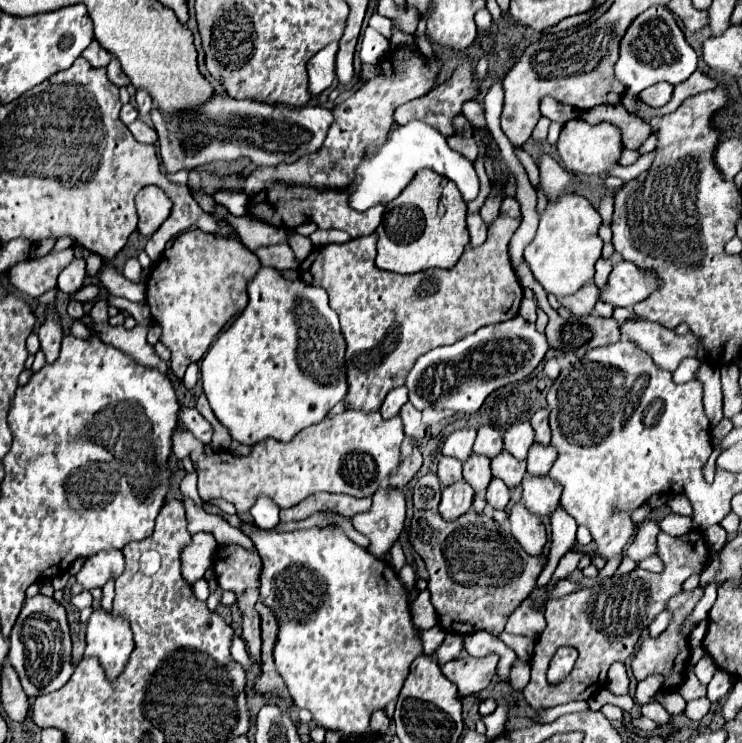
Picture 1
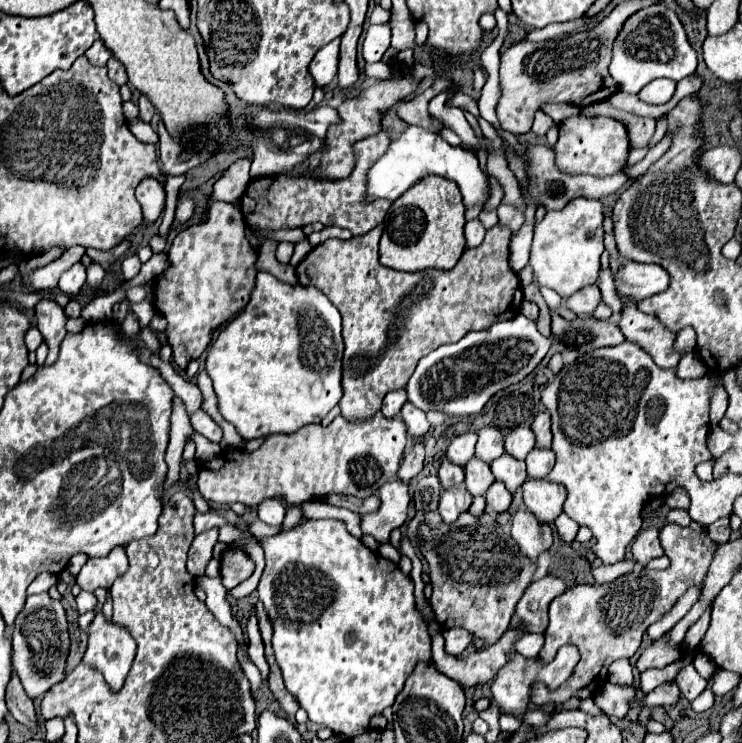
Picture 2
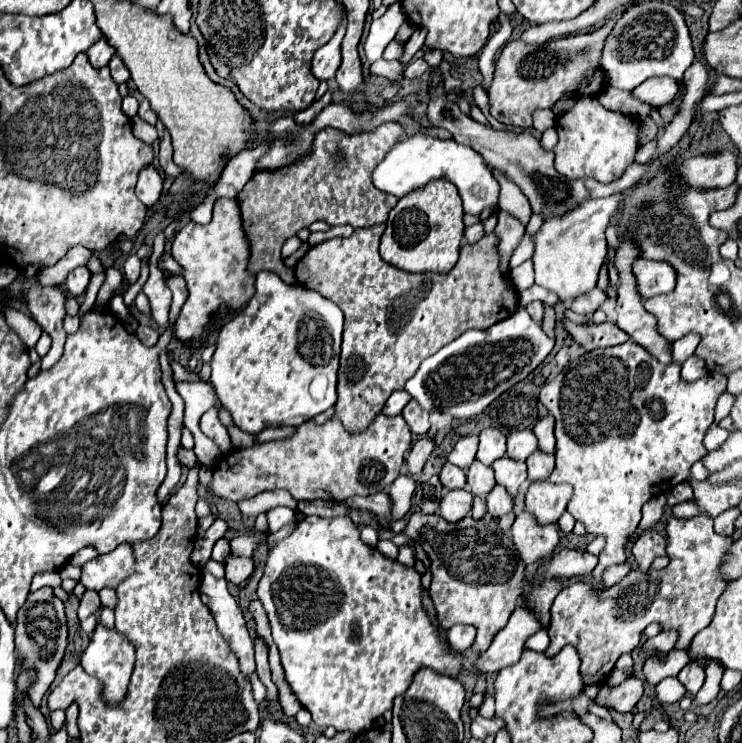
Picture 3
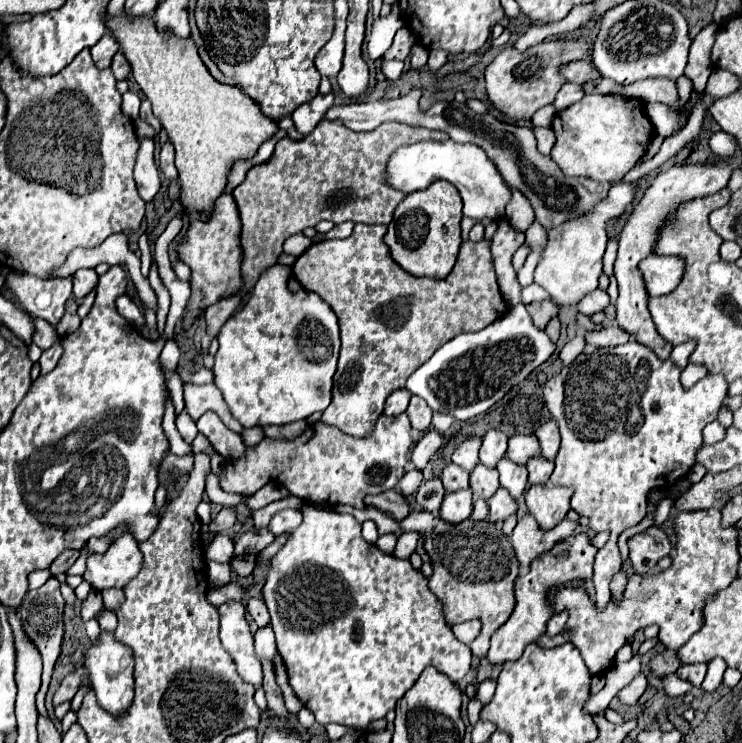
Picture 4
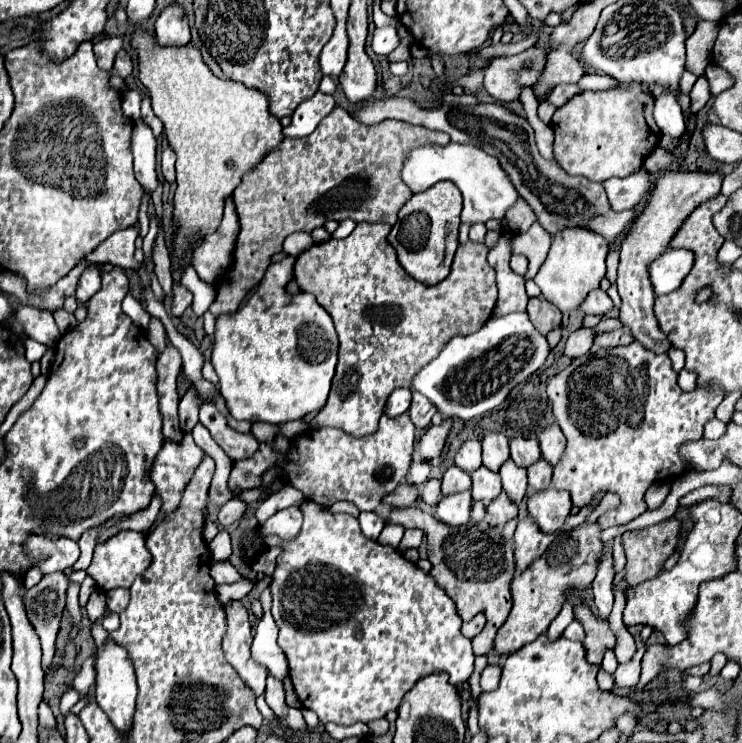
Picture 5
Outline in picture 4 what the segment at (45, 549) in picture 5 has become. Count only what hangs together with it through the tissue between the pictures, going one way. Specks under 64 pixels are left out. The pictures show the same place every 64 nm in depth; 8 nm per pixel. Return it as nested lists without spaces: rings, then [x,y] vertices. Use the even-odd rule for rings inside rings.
[[[66,548],[52,564],[50,564],[50,572],[52,574],[62,574],[62,572],[66,572],[74,562],[76,562],[76,558],[80,556],[80,550],[74,550],[74,548]]]

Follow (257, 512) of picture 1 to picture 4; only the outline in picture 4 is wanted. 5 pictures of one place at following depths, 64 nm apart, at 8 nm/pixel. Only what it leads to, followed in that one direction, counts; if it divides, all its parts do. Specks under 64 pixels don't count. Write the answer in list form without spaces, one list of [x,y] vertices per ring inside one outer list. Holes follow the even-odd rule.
[[[282,510],[276,516],[272,516],[268,530],[272,534],[278,534],[278,536],[280,534],[292,534],[300,524],[302,524],[300,510]]]

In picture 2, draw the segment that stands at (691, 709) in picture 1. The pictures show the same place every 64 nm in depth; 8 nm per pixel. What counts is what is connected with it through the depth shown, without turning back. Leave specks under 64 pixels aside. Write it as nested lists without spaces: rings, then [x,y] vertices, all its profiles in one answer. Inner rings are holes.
[[[716,672],[708,678],[708,686],[706,686],[706,690],[692,702],[692,710],[696,710],[696,712],[704,712],[704,710],[708,710],[708,708],[714,704],[714,692],[712,692],[712,680],[714,680],[714,676],[716,676]]]

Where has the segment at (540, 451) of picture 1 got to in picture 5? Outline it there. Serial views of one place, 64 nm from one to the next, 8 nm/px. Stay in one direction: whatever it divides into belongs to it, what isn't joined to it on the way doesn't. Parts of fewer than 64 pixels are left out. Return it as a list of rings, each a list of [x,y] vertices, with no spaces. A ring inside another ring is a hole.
[[[538,460],[528,468],[528,486],[534,492],[540,492],[550,486],[552,480],[552,466],[546,460]]]

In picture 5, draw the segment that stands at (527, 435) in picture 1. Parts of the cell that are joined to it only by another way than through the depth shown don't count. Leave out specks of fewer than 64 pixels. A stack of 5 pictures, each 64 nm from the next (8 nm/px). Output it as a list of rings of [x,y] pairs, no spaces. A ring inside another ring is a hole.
[[[512,438],[510,440],[510,458],[522,468],[528,468],[528,464],[538,462],[542,458],[538,440],[536,438]]]

